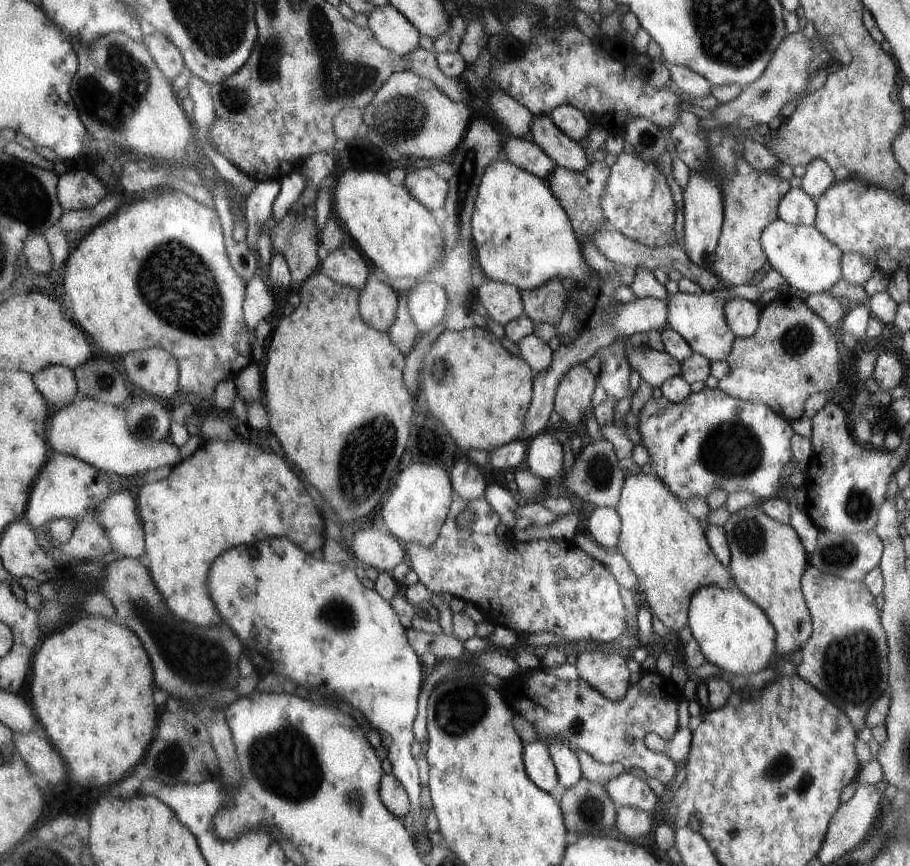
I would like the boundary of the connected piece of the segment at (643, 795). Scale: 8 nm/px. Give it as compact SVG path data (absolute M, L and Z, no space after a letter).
M626 771L614 777L606 788L618 807L636 807L651 815L658 806L659 796L636 771Z

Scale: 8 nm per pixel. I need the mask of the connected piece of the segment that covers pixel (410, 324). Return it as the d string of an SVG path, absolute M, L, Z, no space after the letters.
M410 290L400 293L401 302L396 324L390 330L389 334L393 338L394 344L398 345L400 350L407 356L410 356L416 350L417 341L422 336L422 330L417 325L411 314L409 307Z

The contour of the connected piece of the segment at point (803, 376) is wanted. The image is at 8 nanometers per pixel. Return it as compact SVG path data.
M783 293L761 307L757 332L752 337L735 337L730 356L725 360L730 370L718 381L717 388L734 398L770 407L776 414L792 423L802 418L807 398L822 391L831 395L840 382L840 354L834 335L832 328L814 314L802 299Z

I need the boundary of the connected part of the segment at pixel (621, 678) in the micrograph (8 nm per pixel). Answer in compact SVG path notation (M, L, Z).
M627 648L611 654L585 652L580 654L576 664L582 678L616 702L624 700L633 686Z

